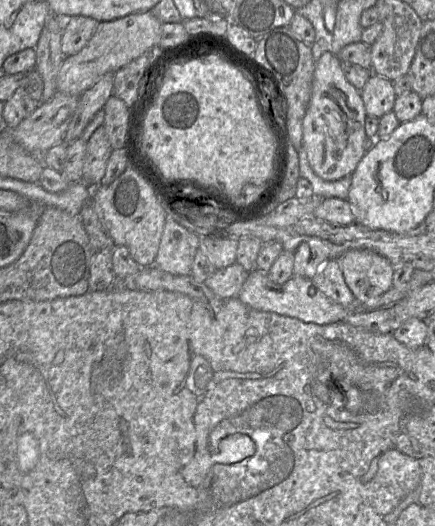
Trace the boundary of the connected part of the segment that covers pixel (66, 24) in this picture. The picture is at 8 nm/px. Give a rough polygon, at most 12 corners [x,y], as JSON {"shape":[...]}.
{"shape":[[86,16],[63,21],[61,49],[78,53],[99,21]]}

